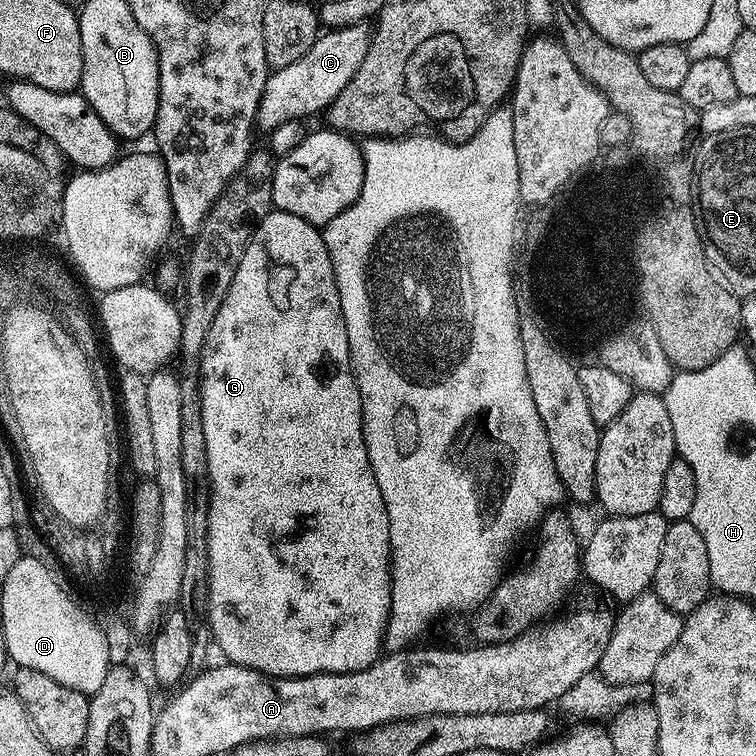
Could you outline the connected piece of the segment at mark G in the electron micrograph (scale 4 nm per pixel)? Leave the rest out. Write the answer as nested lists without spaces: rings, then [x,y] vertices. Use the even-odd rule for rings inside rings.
[[[273,210],[273,211],[271,211],[271,212],[269,212],[269,213],[268,213],[268,216],[267,216],[267,217],[266,217],[266,218],[262,218],[262,219],[261,219],[261,220],[260,220],[260,224],[259,224],[259,225],[258,225],[258,227],[256,227],[256,228],[255,228],[255,229],[254,229],[254,231],[252,231],[252,237],[251,237],[251,238],[250,238],[250,242],[249,242],[249,243],[248,243],[248,245],[247,245],[247,246],[246,246],[246,250],[245,250],[245,251],[244,251],[244,253],[243,253],[243,254],[242,254],[242,262],[238,262],[238,270],[234,270],[234,282],[230,282],[230,290],[226,290],[226,298],[222,298],[222,306],[218,306],[218,314],[217,314],[217,315],[216,315],[216,316],[215,316],[215,317],[214,317],[214,326],[210,326],[210,334],[209,334],[209,335],[208,335],[208,337],[207,337],[207,338],[206,338],[206,346],[205,346],[205,347],[204,347],[204,359],[203,359],[203,360],[201,360],[201,361],[200,361],[200,375],[201,375],[201,377],[200,377],[200,385],[201,385],[201,386],[202,386],[202,424],[203,424],[203,425],[204,425],[204,427],[205,427],[205,433],[206,433],[206,458],[207,458],[207,459],[208,459],[208,482],[209,482],[209,485],[210,485],[210,499],[209,499],[209,501],[208,501],[208,549],[209,549],[209,550],[210,550],[210,598],[209,598],[209,599],[208,599],[208,623],[209,623],[209,625],[210,625],[210,627],[211,627],[211,630],[212,630],[212,639],[213,639],[213,641],[214,641],[214,644],[215,644],[215,647],[217,647],[217,646],[218,646],[218,647],[220,647],[220,648],[221,648],[221,650],[222,650],[222,651],[224,651],[224,652],[225,652],[225,654],[226,654],[226,655],[228,655],[228,656],[225,656],[225,657],[227,657],[227,659],[228,659],[228,660],[229,660],[229,661],[231,661],[231,663],[234,663],[234,664],[241,664],[241,665],[242,665],[242,666],[246,666],[246,667],[247,667],[247,668],[252,668],[252,669],[254,669],[254,671],[255,671],[255,672],[265,672],[265,674],[267,674],[267,676],[270,676],[270,677],[273,677],[273,678],[283,678],[283,677],[286,677],[286,676],[317,676],[317,674],[319,674],[319,673],[320,673],[320,672],[357,672],[357,671],[358,671],[358,670],[362,670],[362,669],[363,669],[363,668],[368,668],[368,667],[370,667],[370,665],[372,665],[372,664],[374,664],[374,663],[376,663],[376,661],[377,661],[377,660],[379,660],[379,659],[380,659],[380,657],[381,657],[381,655],[382,655],[382,645],[383,645],[383,642],[384,642],[384,632],[385,632],[385,630],[387,630],[387,628],[388,628],[388,615],[389,615],[389,614],[390,614],[390,613],[392,613],[392,573],[391,573],[391,571],[390,571],[390,569],[391,569],[391,566],[392,566],[392,543],[391,543],[391,542],[390,542],[390,522],[389,522],[389,521],[388,521],[388,515],[387,515],[387,514],[386,514],[386,502],[382,502],[382,490],[378,490],[378,482],[377,482],[377,481],[376,481],[376,479],[375,479],[375,478],[374,478],[374,470],[373,470],[373,469],[372,469],[372,467],[371,467],[371,466],[370,466],[370,458],[369,458],[369,457],[368,457],[368,451],[367,451],[367,450],[366,450],[366,442],[365,442],[365,441],[364,441],[364,427],[363,427],[363,426],[362,426],[362,398],[361,398],[361,397],[360,397],[360,395],[359,395],[359,394],[358,394],[358,386],[357,386],[357,385],[356,385],[356,375],[354,375],[354,373],[353,373],[353,372],[352,372],[352,359],[351,359],[351,358],[350,358],[350,350],[349,350],[349,349],[348,349],[348,335],[347,335],[347,334],[346,334],[346,322],[345,322],[345,321],[344,321],[344,315],[343,315],[343,314],[342,314],[342,302],[341,302],[341,301],[340,301],[340,295],[339,295],[339,294],[338,294],[338,286],[337,286],[337,285],[336,285],[336,275],[335,275],[335,274],[334,274],[334,266],[333,266],[333,265],[332,265],[332,263],[331,263],[331,262],[330,262],[330,254],[329,254],[329,253],[328,253],[328,251],[327,251],[327,250],[326,250],[326,242],[325,242],[325,241],[324,241],[324,233],[323,233],[323,231],[321,231],[321,229],[320,229],[320,228],[319,228],[319,227],[317,227],[317,225],[315,225],[315,224],[311,224],[311,223],[310,223],[310,222],[306,222],[306,221],[305,221],[305,220],[303,220],[303,219],[302,219],[302,218],[298,218],[298,217],[297,217],[297,216],[295,216],[295,215],[294,215],[294,214],[286,214],[286,213],[285,213],[285,212],[277,212],[277,211],[275,211],[275,210]]]

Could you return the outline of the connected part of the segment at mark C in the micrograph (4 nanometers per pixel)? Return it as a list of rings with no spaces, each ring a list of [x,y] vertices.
[[[363,23],[325,31],[316,37],[314,46],[310,46],[310,50],[306,50],[298,62],[290,62],[290,66],[275,69],[268,77],[259,106],[259,127],[271,130],[282,122],[304,120],[315,112],[323,113],[331,108],[334,98],[346,90],[366,58],[373,37],[368,28],[369,25]]]

